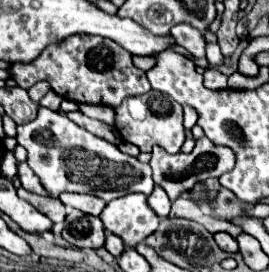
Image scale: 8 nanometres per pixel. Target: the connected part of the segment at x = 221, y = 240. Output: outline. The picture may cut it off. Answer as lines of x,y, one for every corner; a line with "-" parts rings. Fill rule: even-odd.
214,233
214,241
218,243
220,249
224,249
224,251
228,251
228,253
236,253
236,251
238,251
236,239
234,239
232,235
228,235
228,233

